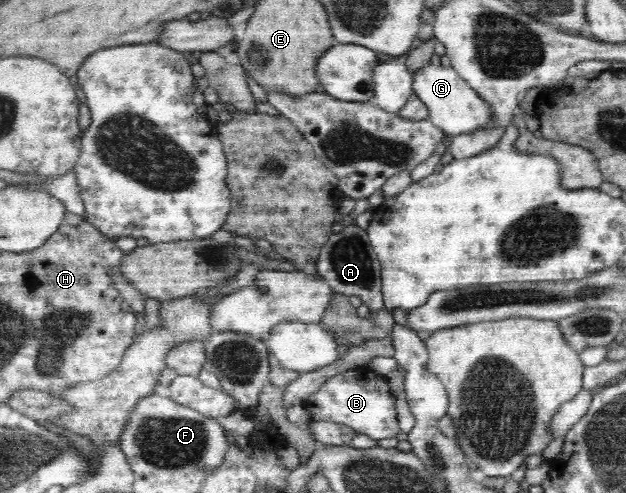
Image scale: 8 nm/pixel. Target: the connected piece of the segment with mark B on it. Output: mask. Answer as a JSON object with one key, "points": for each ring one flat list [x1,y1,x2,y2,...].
{"points":[[358,366,331,377,331,380,321,385,303,404,311,420,343,424,363,433,371,440,390,439,401,433,396,420,395,400,386,376,377,375,367,366]]}

